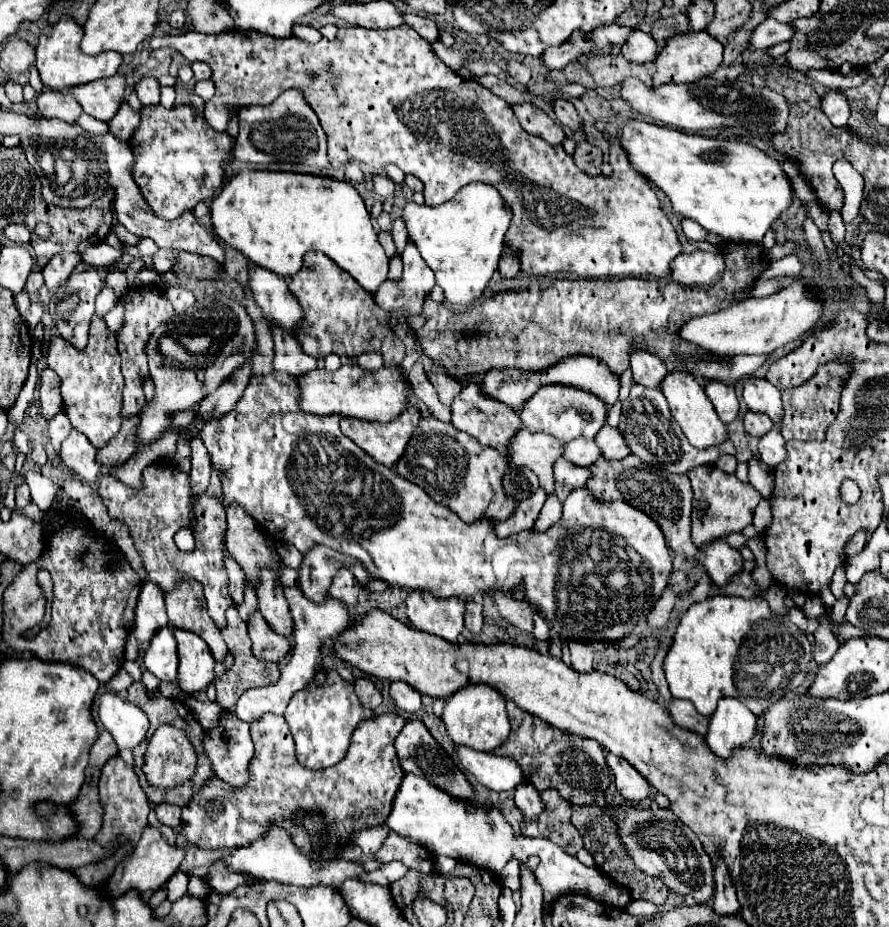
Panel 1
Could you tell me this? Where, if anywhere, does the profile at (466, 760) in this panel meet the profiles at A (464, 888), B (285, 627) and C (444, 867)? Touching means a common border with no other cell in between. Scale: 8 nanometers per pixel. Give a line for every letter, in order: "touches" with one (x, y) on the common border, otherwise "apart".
A: apart
B: apart
C: apart

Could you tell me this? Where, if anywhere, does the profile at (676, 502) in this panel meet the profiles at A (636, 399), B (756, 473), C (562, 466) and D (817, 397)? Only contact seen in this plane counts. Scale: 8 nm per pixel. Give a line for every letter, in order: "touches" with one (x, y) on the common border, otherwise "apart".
A: touches (656, 465)
B: apart
C: touches (589, 477)
D: apart

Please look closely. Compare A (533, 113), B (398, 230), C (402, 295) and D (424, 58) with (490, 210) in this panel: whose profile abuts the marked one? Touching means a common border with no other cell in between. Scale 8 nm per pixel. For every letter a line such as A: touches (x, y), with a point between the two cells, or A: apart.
A: apart
B: touches (404, 227)
C: touches (424, 260)
D: touches (497, 192)

